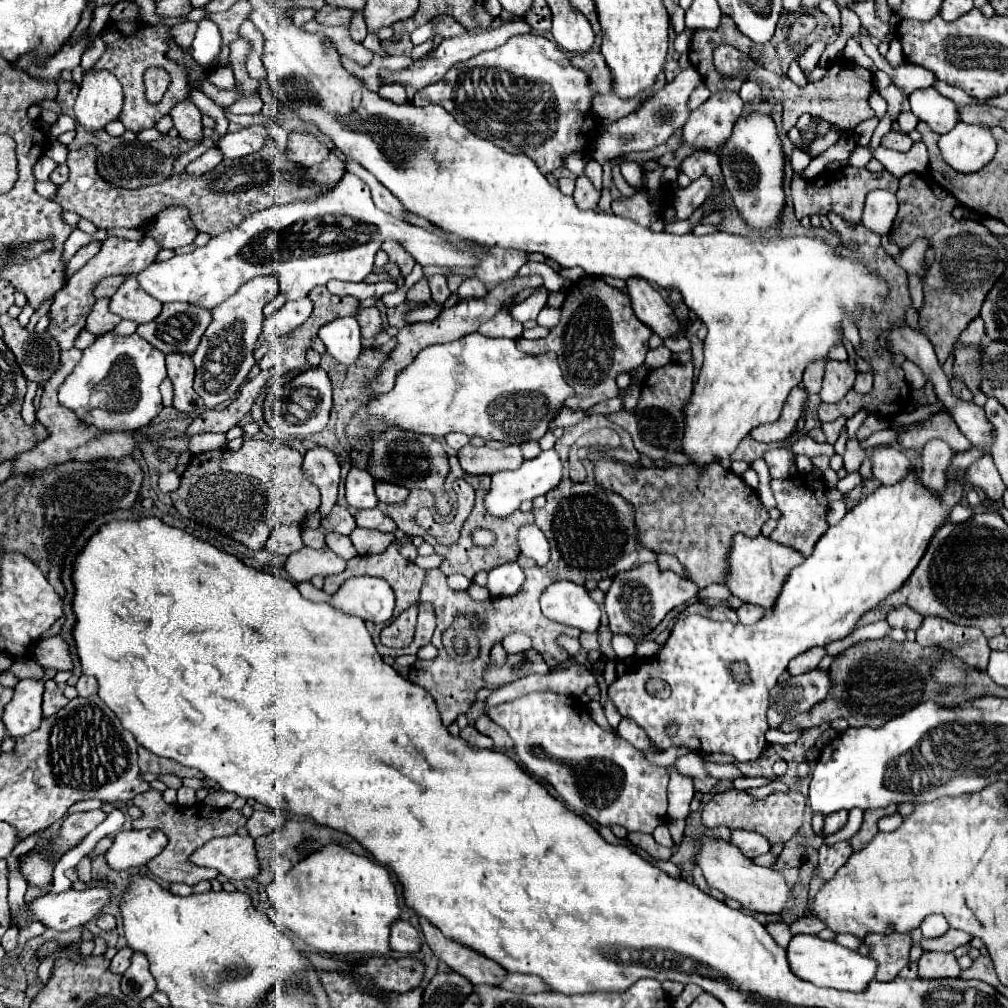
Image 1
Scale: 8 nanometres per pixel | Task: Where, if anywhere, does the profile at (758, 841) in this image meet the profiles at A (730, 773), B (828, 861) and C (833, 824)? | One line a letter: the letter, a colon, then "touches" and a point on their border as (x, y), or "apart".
A: apart
B: apart
C: apart

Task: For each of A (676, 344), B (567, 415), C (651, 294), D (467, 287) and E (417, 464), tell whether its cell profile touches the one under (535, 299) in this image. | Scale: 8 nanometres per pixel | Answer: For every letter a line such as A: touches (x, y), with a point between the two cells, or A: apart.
A: apart
B: apart
C: apart
D: apart
E: apart

